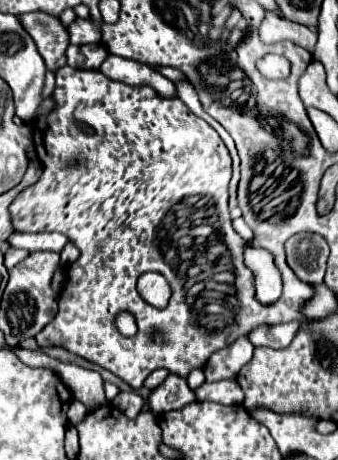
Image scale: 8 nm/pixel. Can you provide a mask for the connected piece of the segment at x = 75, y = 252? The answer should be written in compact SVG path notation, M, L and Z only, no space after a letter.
M68 242L62 252L60 253L61 264L70 265L75 262L80 255L80 251L73 245L73 243Z

